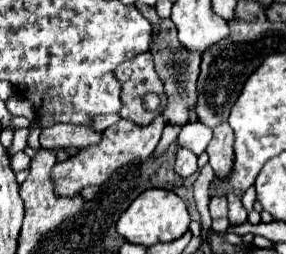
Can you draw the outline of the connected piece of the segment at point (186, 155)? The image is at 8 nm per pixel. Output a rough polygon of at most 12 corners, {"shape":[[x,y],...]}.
{"shape":[[180,147],[174,171],[190,177],[198,171],[196,155]]}

